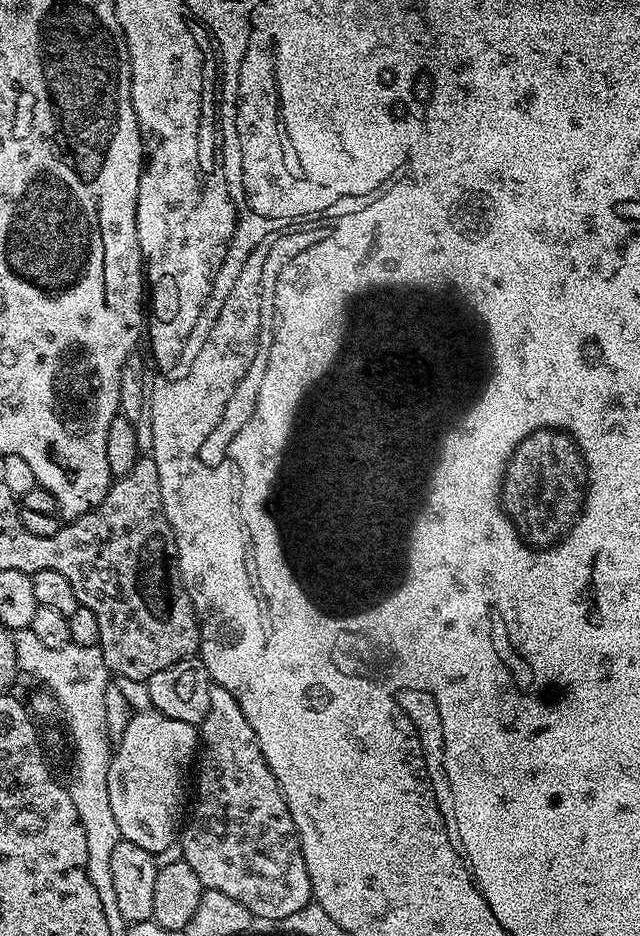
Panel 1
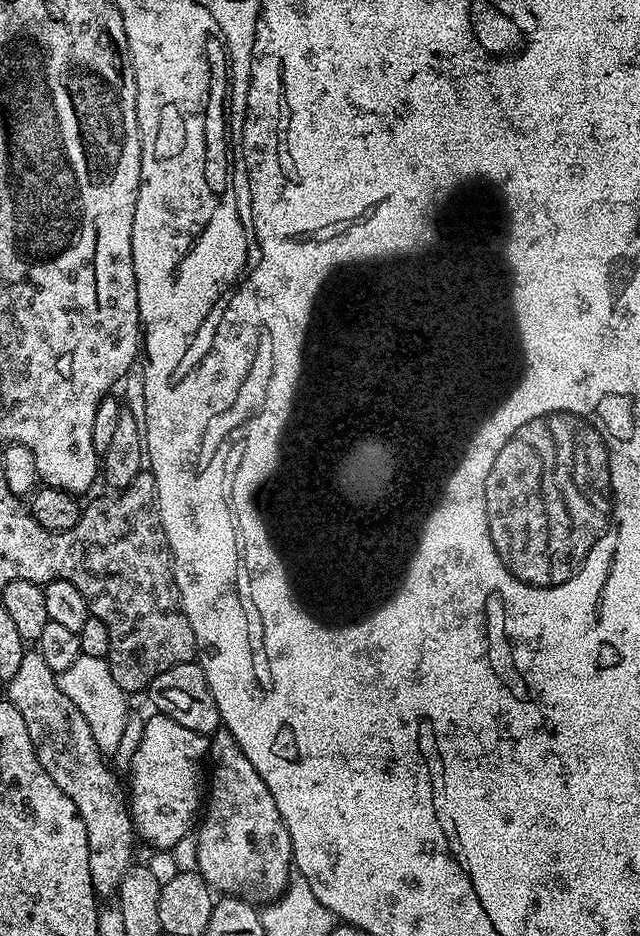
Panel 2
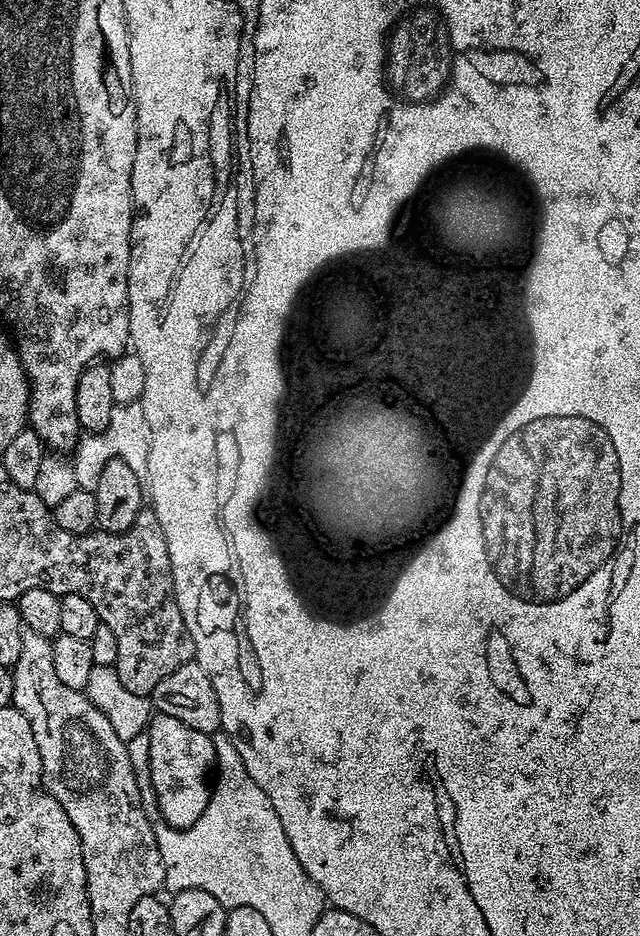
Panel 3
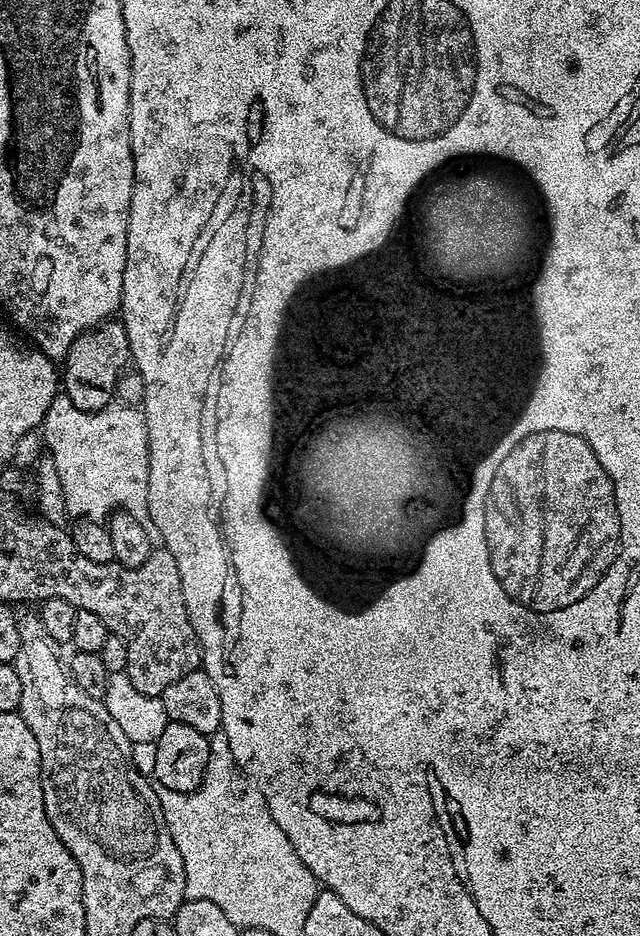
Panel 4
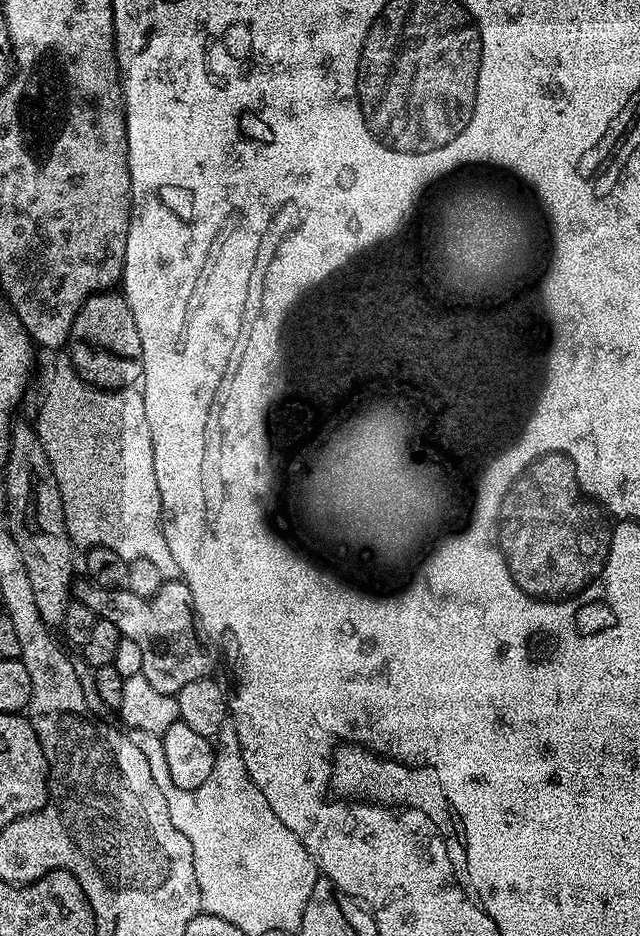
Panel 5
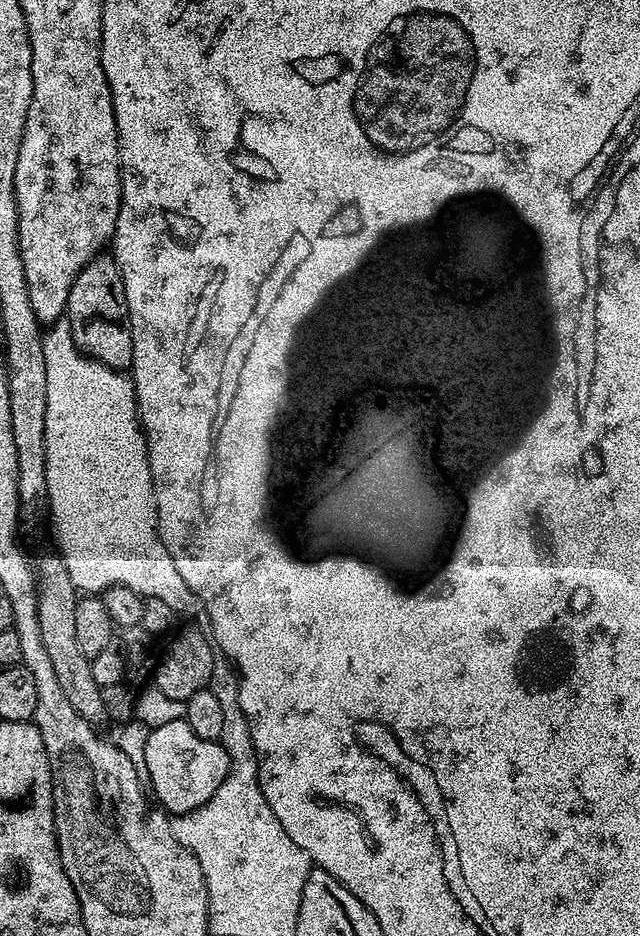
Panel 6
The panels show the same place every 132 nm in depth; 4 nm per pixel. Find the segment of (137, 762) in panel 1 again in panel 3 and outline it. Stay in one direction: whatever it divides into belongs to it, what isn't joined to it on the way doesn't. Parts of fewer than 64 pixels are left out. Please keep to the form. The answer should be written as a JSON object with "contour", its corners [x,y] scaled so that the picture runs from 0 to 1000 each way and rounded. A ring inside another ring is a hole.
{"contour":[[[239,764],[228,779],[234,786],[234,846],[244,849],[248,871],[269,885],[295,885],[316,874],[328,849],[328,830],[338,807],[331,786],[316,780],[297,780],[278,767]]]}

